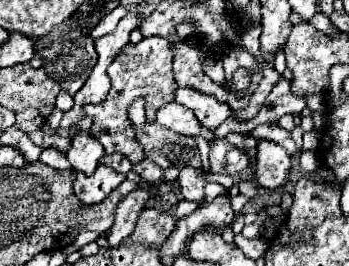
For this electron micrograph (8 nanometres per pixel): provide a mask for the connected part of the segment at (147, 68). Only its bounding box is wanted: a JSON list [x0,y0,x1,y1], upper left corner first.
[84,37,178,163]

